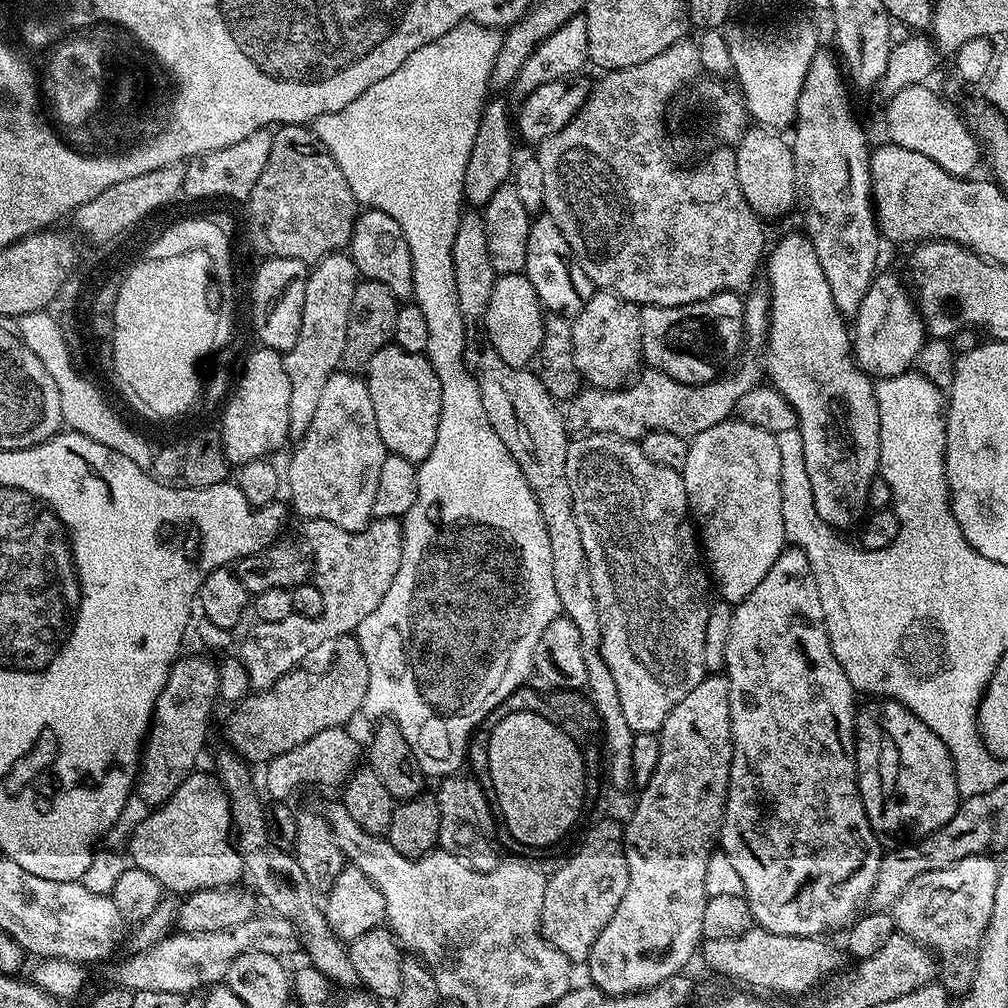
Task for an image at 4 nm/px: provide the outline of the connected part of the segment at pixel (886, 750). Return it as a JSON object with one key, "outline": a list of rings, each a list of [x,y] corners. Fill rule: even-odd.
{"outline":[[[876,698],[857,711],[856,782],[860,786],[860,797],[870,826],[881,838],[923,838],[946,826],[946,822],[950,822],[956,813],[956,766],[952,763],[950,750],[946,750],[942,738],[938,738],[938,734],[934,734],[934,730],[930,730],[922,718],[918,718],[897,700]]]}

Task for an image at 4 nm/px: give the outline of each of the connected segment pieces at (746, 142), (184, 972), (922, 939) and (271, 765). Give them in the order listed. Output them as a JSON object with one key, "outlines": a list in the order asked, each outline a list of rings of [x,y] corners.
{"outlines":[[[[752,126],[745,129],[734,148],[739,189],[750,208],[764,220],[788,213],[798,198],[791,145],[785,137],[779,136],[779,133],[763,126]]],[[[257,914],[251,916],[246,922],[241,922],[239,926],[229,926],[223,930],[210,930],[202,934],[173,931],[172,935],[167,936],[166,939],[157,940],[155,944],[151,944],[143,952],[131,953],[127,957],[129,960],[122,961],[116,968],[115,983],[121,988],[131,988],[133,992],[162,990],[183,997],[185,994],[196,994],[209,986],[221,983],[227,977],[230,962],[234,962],[234,958],[238,958],[242,954],[270,954],[271,956],[288,958],[292,951],[297,951],[300,948],[300,939],[296,933],[296,928],[286,918],[275,914],[267,915]]],[[[971,856],[962,858],[962,862],[954,862],[954,866],[946,866],[946,870],[918,874],[918,878],[898,894],[898,902],[890,909],[896,931],[912,937],[936,957],[939,983],[949,994],[963,994],[972,985],[980,943],[994,910],[994,890],[998,890],[1001,865],[994,861],[992,856]]],[[[328,727],[302,746],[296,746],[294,750],[286,751],[267,761],[264,768],[266,770],[264,784],[272,796],[270,798],[278,802],[285,801],[290,798],[288,796],[293,792],[294,786],[306,782],[341,787],[355,769],[357,763],[355,760],[358,756],[358,744],[348,731],[350,730],[345,727]]]]}

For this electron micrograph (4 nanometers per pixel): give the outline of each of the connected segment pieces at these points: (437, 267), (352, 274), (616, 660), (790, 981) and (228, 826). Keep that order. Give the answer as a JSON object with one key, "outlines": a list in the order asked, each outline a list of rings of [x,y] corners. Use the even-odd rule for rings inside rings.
{"outlines":[[[[466,20],[463,24],[446,30],[442,38],[434,38],[434,42],[418,46],[418,50],[414,50],[414,54],[410,54],[410,58],[406,58],[406,62],[402,62],[402,66],[398,66],[398,70],[394,70],[390,78],[374,82],[374,86],[370,86],[370,90],[354,98],[350,106],[337,112],[322,114],[314,121],[317,141],[322,145],[323,151],[330,153],[334,162],[338,162],[342,174],[346,174],[346,182],[350,182],[350,190],[357,205],[365,209],[377,208],[382,210],[382,214],[390,214],[390,218],[398,222],[402,238],[406,238],[406,246],[410,246],[410,262],[414,266],[411,299],[426,318],[426,327],[430,334],[426,342],[426,355],[430,366],[434,366],[434,374],[438,374],[438,382],[442,386],[442,414],[438,422],[438,438],[434,438],[434,450],[430,450],[425,460],[419,461],[416,469],[418,494],[414,498],[414,506],[410,506],[410,510],[402,518],[402,562],[398,566],[398,574],[394,574],[394,582],[390,582],[390,590],[386,590],[382,602],[378,602],[374,611],[362,618],[354,633],[366,658],[366,670],[370,670],[363,715],[387,718],[395,722],[402,730],[402,738],[410,742],[414,758],[418,758],[418,766],[428,778],[450,776],[459,773],[465,767],[468,742],[472,733],[487,721],[488,714],[494,710],[494,706],[498,706],[498,702],[505,700],[514,689],[525,687],[527,680],[524,679],[528,675],[531,677],[534,672],[534,646],[538,646],[542,630],[546,630],[546,626],[550,626],[550,622],[554,622],[557,616],[561,615],[558,590],[554,590],[554,562],[550,560],[550,537],[546,534],[546,522],[542,522],[542,510],[538,510],[538,502],[530,486],[526,486],[526,478],[522,470],[518,470],[518,462],[510,458],[510,450],[506,450],[506,446],[502,446],[502,438],[494,434],[494,426],[490,426],[490,418],[486,418],[486,410],[482,410],[482,394],[478,394],[478,386],[468,372],[468,367],[464,365],[464,319],[462,310],[458,310],[458,286],[454,286],[452,247],[462,215],[460,204],[465,203],[466,162],[470,162],[470,149],[474,146],[474,138],[478,134],[478,122],[490,96],[492,67],[500,49],[501,39],[501,33],[497,29]]],[[[347,251],[332,252],[311,265],[306,282],[306,298],[302,302],[302,326],[298,330],[298,342],[289,352],[283,353],[286,374],[290,378],[290,422],[288,435],[299,438],[306,434],[322,389],[330,382],[333,372],[341,367],[346,350],[346,322],[350,302],[354,302],[354,290],[358,273]]],[[[593,432],[591,434],[580,434],[577,440],[575,437],[569,443],[568,449],[566,450],[566,482],[570,482],[570,494],[574,498],[574,522],[578,522],[578,534],[582,534],[582,550],[586,550],[586,562],[590,566],[590,586],[594,590],[594,598],[598,606],[598,618],[600,619],[600,653],[604,655],[606,666],[610,666],[610,674],[614,674],[614,686],[618,686],[618,702],[622,702],[622,714],[626,714],[626,722],[630,722],[630,730],[632,732],[659,733],[660,728],[666,722],[666,714],[670,714],[670,710],[674,710],[674,706],[678,706],[678,702],[682,702],[682,698],[686,698],[686,694],[690,694],[690,690],[694,690],[694,686],[698,686],[698,682],[702,682],[706,675],[704,655],[706,654],[706,618],[708,617],[708,609],[710,607],[710,599],[708,600],[710,576],[706,571],[705,565],[702,563],[702,549],[698,543],[698,533],[693,521],[690,519],[688,495],[686,494],[683,475],[677,469],[658,466],[658,462],[650,462],[650,458],[646,458],[646,454],[642,454],[639,443],[635,440],[623,440],[621,436]]],[[[754,926],[750,930],[746,930],[746,934],[738,934],[738,938],[704,940],[698,956],[699,959],[704,959],[704,964],[710,971],[717,972],[718,975],[725,976],[728,980],[737,980],[740,983],[737,985],[747,986],[757,993],[772,994],[768,992],[777,992],[780,996],[802,995],[801,997],[803,997],[805,994],[811,993],[817,985],[827,980],[829,976],[845,967],[846,956],[841,949],[840,952],[828,941],[828,938],[774,934],[770,930]]],[[[200,771],[187,776],[165,804],[153,807],[128,840],[131,863],[156,878],[168,894],[236,886],[244,876],[242,858],[230,839],[233,831],[228,796],[215,775]]]]}

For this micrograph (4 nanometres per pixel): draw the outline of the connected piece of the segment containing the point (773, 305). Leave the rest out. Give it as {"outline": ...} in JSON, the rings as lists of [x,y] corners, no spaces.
{"outline":[[[792,232],[782,237],[773,248],[771,245],[766,256],[766,272],[767,268],[766,291],[770,297],[768,339],[762,352],[762,364],[771,387],[778,389],[796,411],[802,451],[806,457],[806,474],[810,474],[810,494],[819,517],[833,526],[848,524],[860,504],[868,504],[868,491],[872,481],[877,479],[880,467],[876,385],[873,377],[861,370],[852,355],[849,325],[834,306],[830,282],[826,282],[826,274],[822,274],[822,262],[818,262],[818,254],[807,235]]]}

